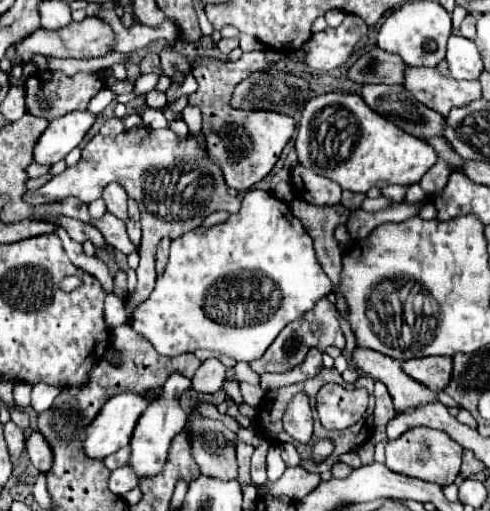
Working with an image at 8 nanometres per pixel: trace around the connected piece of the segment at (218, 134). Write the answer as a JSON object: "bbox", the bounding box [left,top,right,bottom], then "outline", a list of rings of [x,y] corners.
{"bbox":[189,51,295,191],"outline":[[[267,51],[243,53],[239,61],[221,61],[211,57],[197,57],[193,65],[193,77],[199,83],[199,89],[189,95],[189,105],[201,109],[203,115],[203,137],[209,159],[221,167],[223,177],[229,187],[237,191],[251,189],[259,183],[277,163],[283,147],[295,131],[295,119],[275,111],[251,111],[231,107],[231,95],[235,87],[247,79],[253,71],[269,69]]]}

